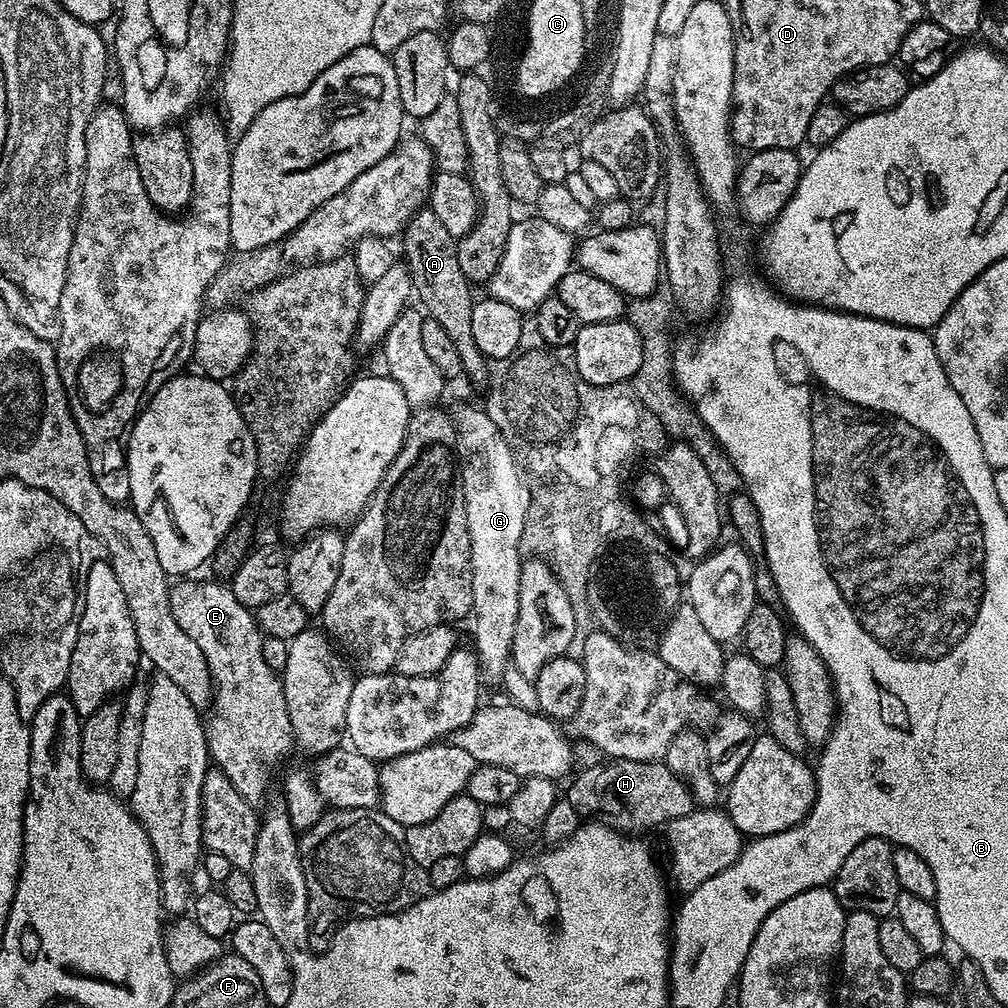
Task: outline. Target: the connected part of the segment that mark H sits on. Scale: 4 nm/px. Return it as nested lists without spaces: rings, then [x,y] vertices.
[[[609,759],[607,762],[608,764],[596,764],[593,766],[593,768],[584,768],[581,770],[580,773],[577,771],[575,773],[576,781],[573,782],[572,785],[568,788],[568,800],[570,803],[573,804],[574,807],[577,808],[580,812],[585,812],[585,817],[588,818],[606,818],[607,823],[611,825],[611,827],[617,829],[617,830],[625,830],[628,832],[631,832],[630,830],[634,831],[631,833],[639,833],[636,832],[639,830],[639,828],[654,828],[658,824],[660,826],[667,825],[668,821],[670,820],[677,820],[678,818],[682,818],[686,814],[690,814],[694,810],[694,801],[692,798],[692,792],[688,788],[687,784],[684,783],[683,780],[680,779],[680,777],[675,776],[675,774],[664,765],[663,762],[660,760],[613,760]]]

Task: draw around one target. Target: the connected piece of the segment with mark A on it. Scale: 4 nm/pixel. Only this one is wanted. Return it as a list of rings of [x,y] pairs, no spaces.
[[[431,207],[419,208],[408,220],[402,229],[404,236],[404,257],[402,263],[408,268],[412,279],[412,290],[415,299],[420,299],[419,307],[434,321],[446,330],[450,342],[458,346],[458,354],[465,377],[478,376],[478,368],[470,364],[472,360],[485,360],[486,358],[474,346],[474,334],[470,327],[470,314],[474,303],[473,289],[462,274],[462,266],[458,266],[457,237],[452,236],[442,222],[435,216]]]

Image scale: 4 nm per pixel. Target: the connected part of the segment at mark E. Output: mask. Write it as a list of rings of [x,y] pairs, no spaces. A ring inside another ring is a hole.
[[[184,584],[181,588],[173,587],[168,593],[168,601],[170,602],[170,610],[174,614],[174,622],[178,622],[178,626],[182,626],[182,630],[186,630],[186,634],[190,634],[190,638],[194,638],[194,642],[198,642],[198,650],[202,650],[202,654],[208,663],[208,669],[212,675],[212,683],[214,685],[214,709],[216,708],[216,716],[207,717],[206,729],[208,738],[208,755],[211,763],[215,765],[219,771],[226,774],[226,778],[230,778],[230,782],[238,794],[242,794],[242,798],[246,798],[248,803],[256,806],[259,800],[263,798],[264,791],[268,788],[268,768],[272,768],[275,764],[280,764],[288,755],[294,751],[294,739],[291,728],[290,718],[288,717],[286,698],[284,697],[284,681],[274,670],[270,670],[270,666],[266,666],[266,658],[262,656],[262,642],[264,636],[261,633],[260,626],[256,622],[253,609],[242,606],[242,602],[238,602],[238,598],[234,598],[231,587],[220,584]]]

